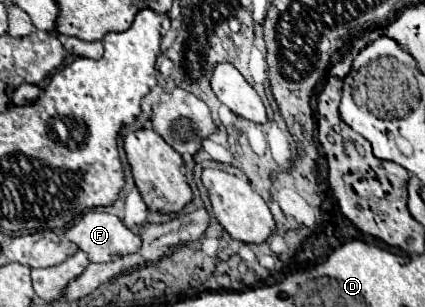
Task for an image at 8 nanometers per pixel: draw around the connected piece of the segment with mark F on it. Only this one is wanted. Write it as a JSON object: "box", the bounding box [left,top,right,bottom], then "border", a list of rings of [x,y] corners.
{"box":[65,211,141,261],"border":[[[87,211],[65,237],[73,241],[91,261],[111,261],[119,255],[135,253],[141,247],[141,237],[125,227],[125,223],[109,213]]]}

